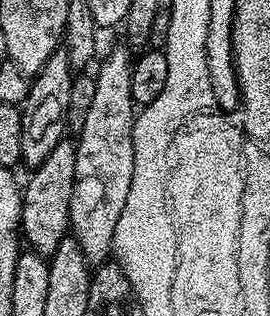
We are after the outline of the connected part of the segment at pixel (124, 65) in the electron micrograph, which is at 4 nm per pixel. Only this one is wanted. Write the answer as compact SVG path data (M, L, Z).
M125 45L122 46L116 47L103 60L102 67L96 70L96 96L92 96L92 105L88 107L88 116L84 116L84 124L77 135L74 148L76 176L72 184L70 234L78 241L80 252L84 252L86 261L91 264L101 264L111 257L114 248L112 236L116 232L120 212L124 212L124 204L128 204L128 188L132 188L132 164L136 161L134 153L136 107L132 100L132 72L130 71L132 54L129 54L131 51Z

